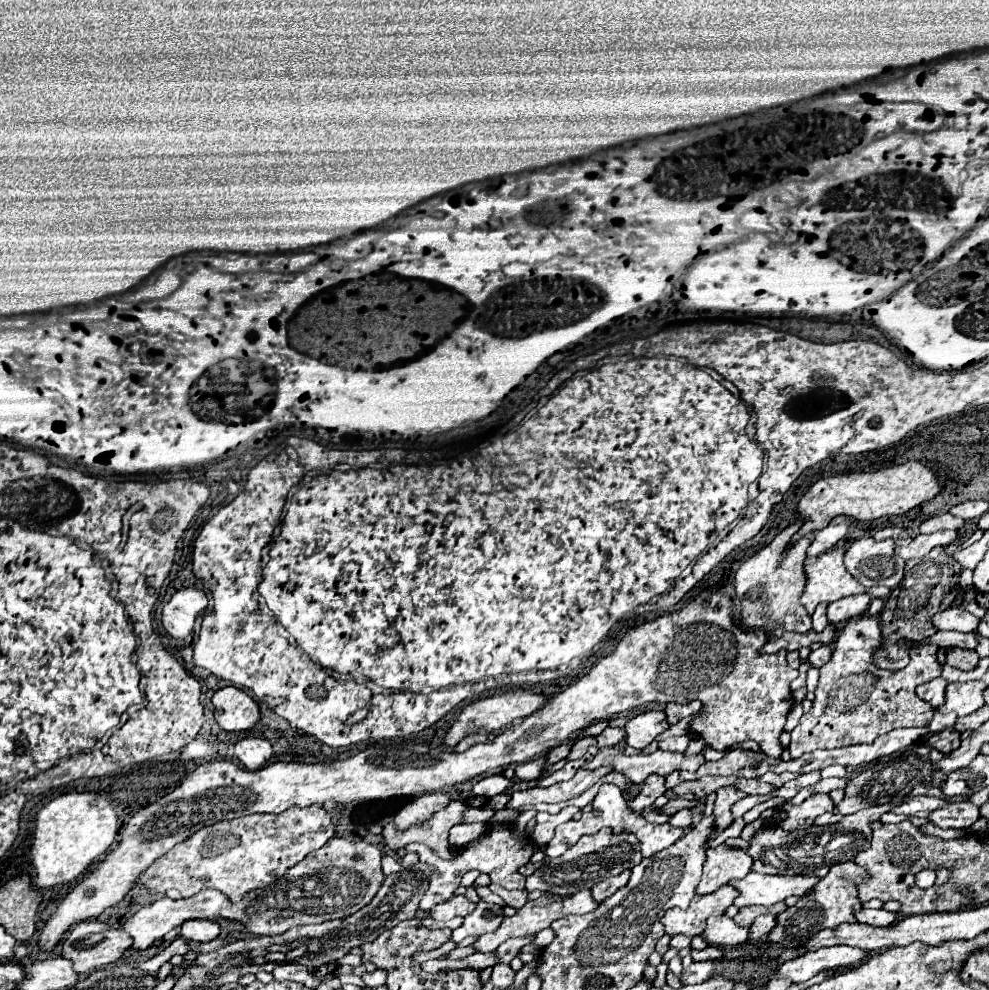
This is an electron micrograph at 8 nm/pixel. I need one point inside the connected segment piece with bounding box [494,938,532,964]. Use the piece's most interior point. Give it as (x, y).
(506, 952)

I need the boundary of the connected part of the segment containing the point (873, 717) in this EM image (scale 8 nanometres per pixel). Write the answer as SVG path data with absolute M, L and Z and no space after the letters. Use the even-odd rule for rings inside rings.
M870 616L852 618L840 630L834 642L834 652L828 664L820 668L820 680L812 710L806 712L798 726L792 730L788 752L792 758L800 758L804 752L816 748L840 748L850 744L870 744L878 736L894 728L928 726L934 710L916 696L916 686L940 676L942 666L936 658L934 644L910 648L910 664L900 672L880 670L870 660L870 650L876 646L876 634L880 628L870 624Z

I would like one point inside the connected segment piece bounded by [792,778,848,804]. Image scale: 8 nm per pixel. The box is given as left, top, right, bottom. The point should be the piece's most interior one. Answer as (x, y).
(827, 785)

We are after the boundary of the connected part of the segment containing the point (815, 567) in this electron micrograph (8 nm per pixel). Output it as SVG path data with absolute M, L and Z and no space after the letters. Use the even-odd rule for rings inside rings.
M832 548L816 560L806 560L806 586L800 596L800 604L806 608L808 616L812 616L814 608L822 602L830 604L844 596L864 592L864 586L846 572L842 558L844 548Z

